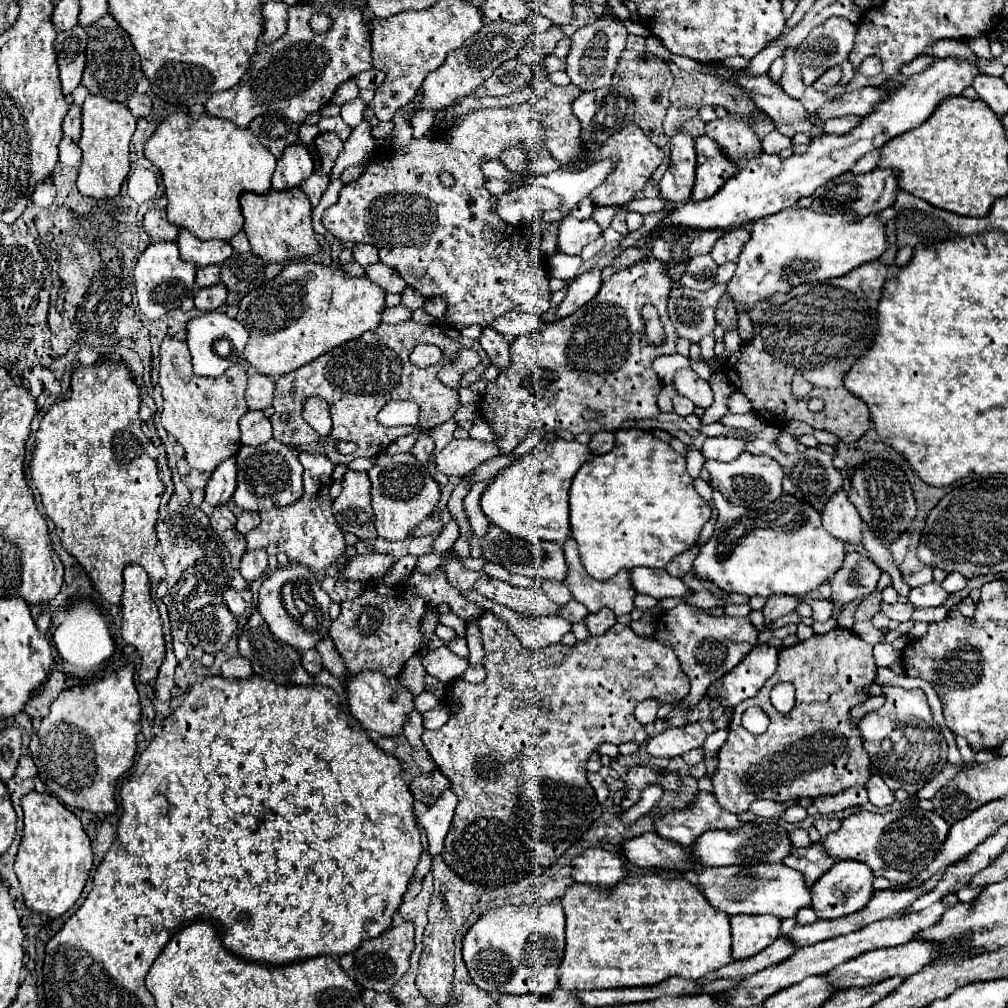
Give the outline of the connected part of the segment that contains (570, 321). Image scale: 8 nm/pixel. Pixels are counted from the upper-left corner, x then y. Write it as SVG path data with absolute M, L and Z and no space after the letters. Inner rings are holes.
M646 254L646 260L640 260L640 264L632 264L608 276L598 296L592 298L582 308L578 308L574 314L550 322L542 330L530 332L528 336L518 336L510 344L508 368L502 370L496 382L488 382L486 392L480 400L482 418L492 426L494 432L500 434L496 446L502 450L502 454L510 454L522 440L526 440L532 432L538 430L546 430L546 432L568 430L572 434L582 434L582 432L596 434L602 430L616 432L624 420L646 420L646 418L656 418L660 414L656 398L658 392L662 390L662 380L654 372L652 362L658 356L674 354L676 338L678 338L666 310L670 282L672 280L666 274L664 264L656 260L652 254ZM646 304L652 304L658 310L658 316L666 330L666 342L662 342L662 346L652 346L644 340L646 332L644 332L642 308ZM586 410L596 410L600 418L584 420L582 412Z

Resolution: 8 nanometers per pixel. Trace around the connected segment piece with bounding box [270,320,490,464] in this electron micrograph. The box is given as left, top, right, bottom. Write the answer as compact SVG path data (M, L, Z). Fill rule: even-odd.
M406 320L396 326L380 324L374 332L366 332L360 338L350 340L350 342L322 354L314 362L294 370L294 372L288 372L276 380L276 392L274 392L274 402L272 402L276 412L270 418L272 428L274 428L274 438L284 442L286 446L294 446L294 444L308 446L308 444L316 444L322 440L318 436L318 432L314 432L302 418L302 404L308 396L320 396L330 406L334 426L332 426L332 432L324 438L324 448L326 448L326 456L330 458L332 464L348 464L348 462L362 458L362 456L364 458L378 456L396 438L408 436L416 430L416 426L396 426L396 428L382 426L376 420L376 414L386 406L386 402L392 402L392 400L416 402L420 406L418 428L432 430L434 426L448 422L460 406L458 390L444 386L436 376L438 370L444 364L448 364L460 348L474 348L482 358L480 364L474 370L466 372L464 378L460 380L460 386L470 386L472 382L482 378L482 372L490 364L490 358L488 358L488 354L484 354L478 340L470 340L470 338L462 336L460 330L456 330L452 324L428 324L426 326L426 324L418 324L414 320ZM422 342L434 344L442 350L442 354L444 354L442 364L434 364L424 370L418 370L416 366L412 366L408 356L414 350L414 346L422 344ZM282 412L290 414L290 418L286 422L280 420ZM336 440L356 442L358 448L352 454L342 456L334 448Z

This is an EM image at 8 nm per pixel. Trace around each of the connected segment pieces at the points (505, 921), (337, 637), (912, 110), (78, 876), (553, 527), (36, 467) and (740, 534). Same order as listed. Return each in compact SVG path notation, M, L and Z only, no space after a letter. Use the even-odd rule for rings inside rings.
M528 902L520 906L500 906L484 910L462 938L462 956L470 978L490 994L548 994L558 988L558 966L564 956L564 944L562 904Z
M374 586L364 596L342 602L340 608L340 616L330 624L330 638L352 674L376 670L388 678L400 676L406 660L428 646L428 638L420 630L426 602L402 586Z
M952 56L944 60L938 58L924 72L906 78L888 96L884 96L882 102L866 118L862 118L860 124L850 132L842 136L822 134L808 144L808 152L802 156L796 154L790 158L770 156L770 154L754 156L746 164L746 168L742 168L736 176L732 176L712 198L696 204L690 200L680 208L674 208L668 214L668 218L662 222L662 226L656 228L656 232L660 232L668 224L684 224L688 228L698 228L698 230L736 228L760 220L764 216L776 214L784 208L790 208L802 196L812 196L818 186L824 186L842 172L848 172L854 166L854 162L858 162L866 152L882 148L888 140L926 122L942 100L946 100L948 96L960 96L968 86L972 86L972 80L978 74L980 68L972 60L962 60Z
M26 794L22 798L22 810L24 834L14 862L14 872L24 890L26 906L36 914L58 918L80 898L84 890L94 862L92 844L82 828L80 818L50 794Z
M540 440L534 450L514 460L508 468L500 470L492 484L488 484L480 500L484 514L492 524L504 528L512 536L530 542L550 540L562 544L570 536L568 490L574 474L584 462L590 460L590 456L590 448L576 440Z
M96 362L92 366L78 366L74 372L72 372L72 378L70 378L70 396L68 398L62 398L58 400L48 412L46 416L42 418L40 422L40 428L36 432L36 444L34 444L34 452L32 452L32 464L30 464L30 470L32 470L32 482L34 486L40 490L40 496L42 496L42 504L48 512L48 516L52 518L52 522L56 524L56 534L60 536L62 540L62 546L82 564L82 568L86 570L86 574L90 576L94 588L102 594L102 598L106 598L110 604L120 604L120 596L122 596L122 568L126 564L140 564L148 576L150 576L150 582L152 582L152 596L154 600L156 598L156 586L162 582L162 578L166 576L166 568L160 560L160 556L156 554L156 520L158 520L158 506L160 506L160 498L162 498L162 492L164 492L164 486L158 478L158 466L156 466L156 460L152 460L146 452L146 446L148 446L148 436L142 432L142 422L140 422L140 400L142 400L142 394L140 394L140 386L134 382L134 376L130 374L128 366L124 362L116 364L116 362Z
M714 492L720 512L714 536L700 548L694 560L694 574L710 580L722 592L740 592L746 596L768 598L772 594L808 594L824 584L844 560L844 544L824 532L820 514L790 494L780 496L772 510L750 512L742 516L736 508Z

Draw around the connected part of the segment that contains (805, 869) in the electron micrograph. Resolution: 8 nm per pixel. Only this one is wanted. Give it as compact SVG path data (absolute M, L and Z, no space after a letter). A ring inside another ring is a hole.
M810 844L808 848L792 848L782 864L802 872L806 886L810 888L824 872L832 868L834 860L828 860L828 856L824 856L824 848L820 848L820 844Z

